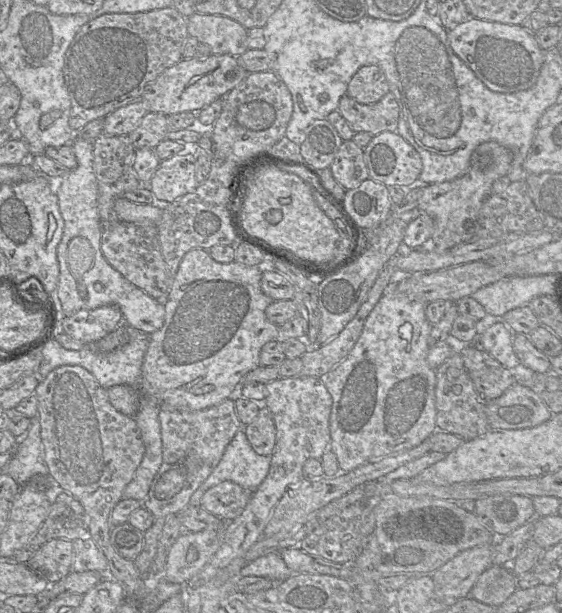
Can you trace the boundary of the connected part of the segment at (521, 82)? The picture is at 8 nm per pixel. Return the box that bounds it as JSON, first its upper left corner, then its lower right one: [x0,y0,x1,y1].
[448,17,545,94]

